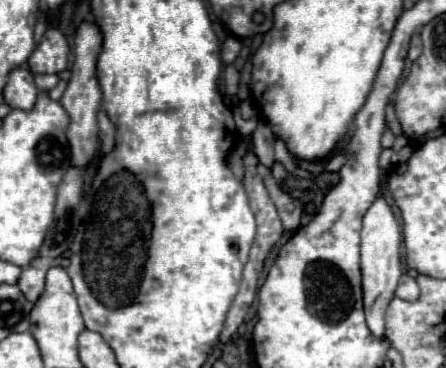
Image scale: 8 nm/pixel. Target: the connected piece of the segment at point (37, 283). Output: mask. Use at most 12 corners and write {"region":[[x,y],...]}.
{"region":[[23,268],[17,286],[35,302],[45,288],[45,272]]}

